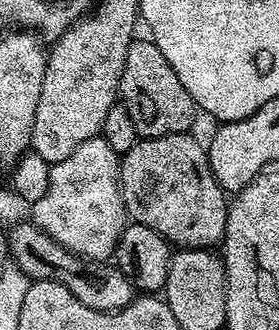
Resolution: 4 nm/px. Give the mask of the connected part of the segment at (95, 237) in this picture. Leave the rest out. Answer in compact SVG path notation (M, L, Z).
M103 135L90 138L86 142L82 142L82 146L78 146L78 150L74 150L74 154L70 154L70 158L62 158L62 162L52 165L50 170L50 186L46 186L46 194L42 194L42 198L38 198L38 202L31 205L30 216L31 223L36 224L43 232L48 234L50 238L54 238L54 242L58 242L68 252L72 252L76 256L83 256L85 260L95 260L104 262L109 259L116 251L116 244L120 241L120 236L124 233L126 227L126 213L124 210L124 199L120 193L120 162L121 153L110 150L110 142L104 140Z

